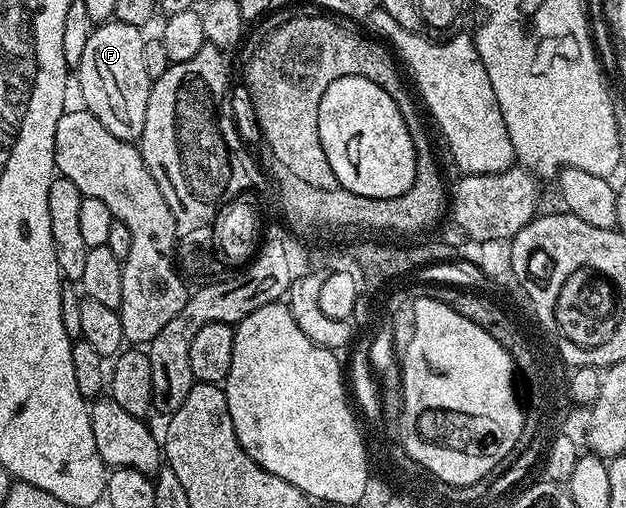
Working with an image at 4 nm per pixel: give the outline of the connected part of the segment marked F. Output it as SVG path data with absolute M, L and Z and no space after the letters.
M114 19L96 24L89 35L89 43L85 43L85 52L81 55L81 63L77 67L79 73L79 93L83 96L82 104L87 112L99 120L101 127L109 131L109 135L117 135L117 139L138 142L145 127L145 111L149 103L149 95L153 82L145 75L145 66L141 60L141 47L145 37L140 26L121 23Z

